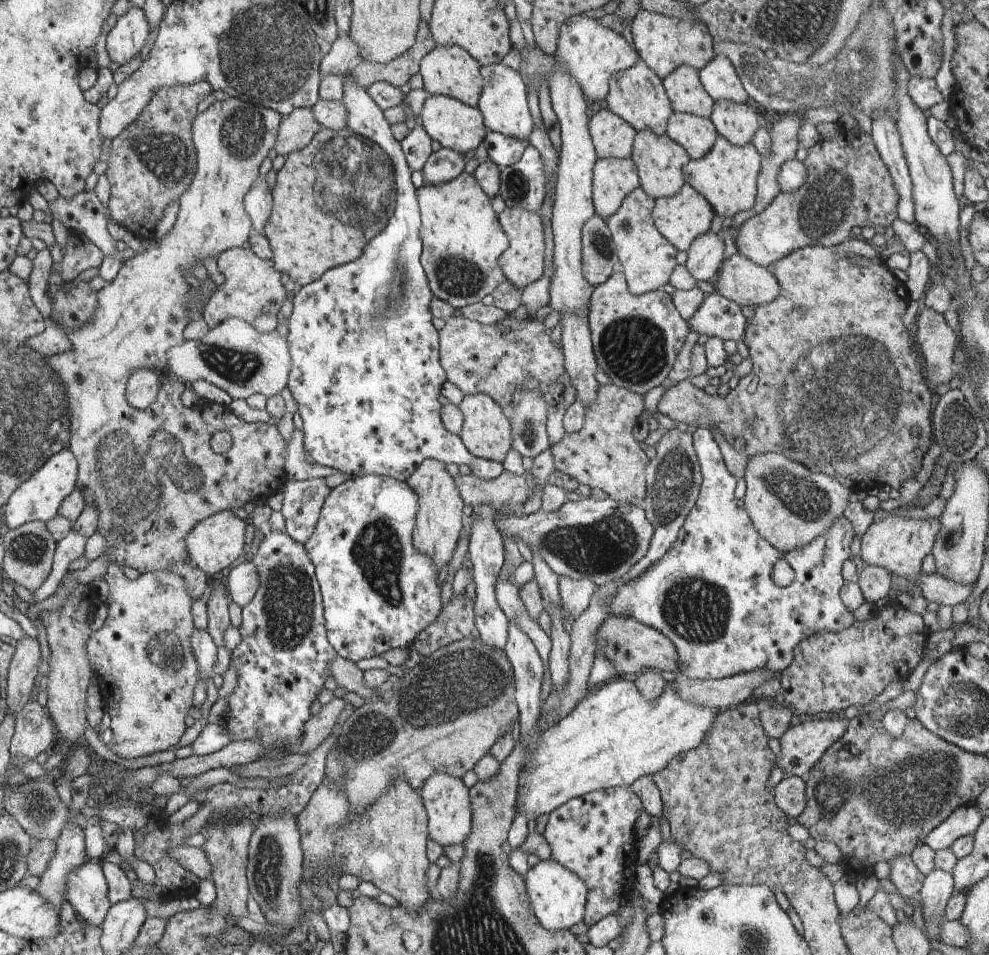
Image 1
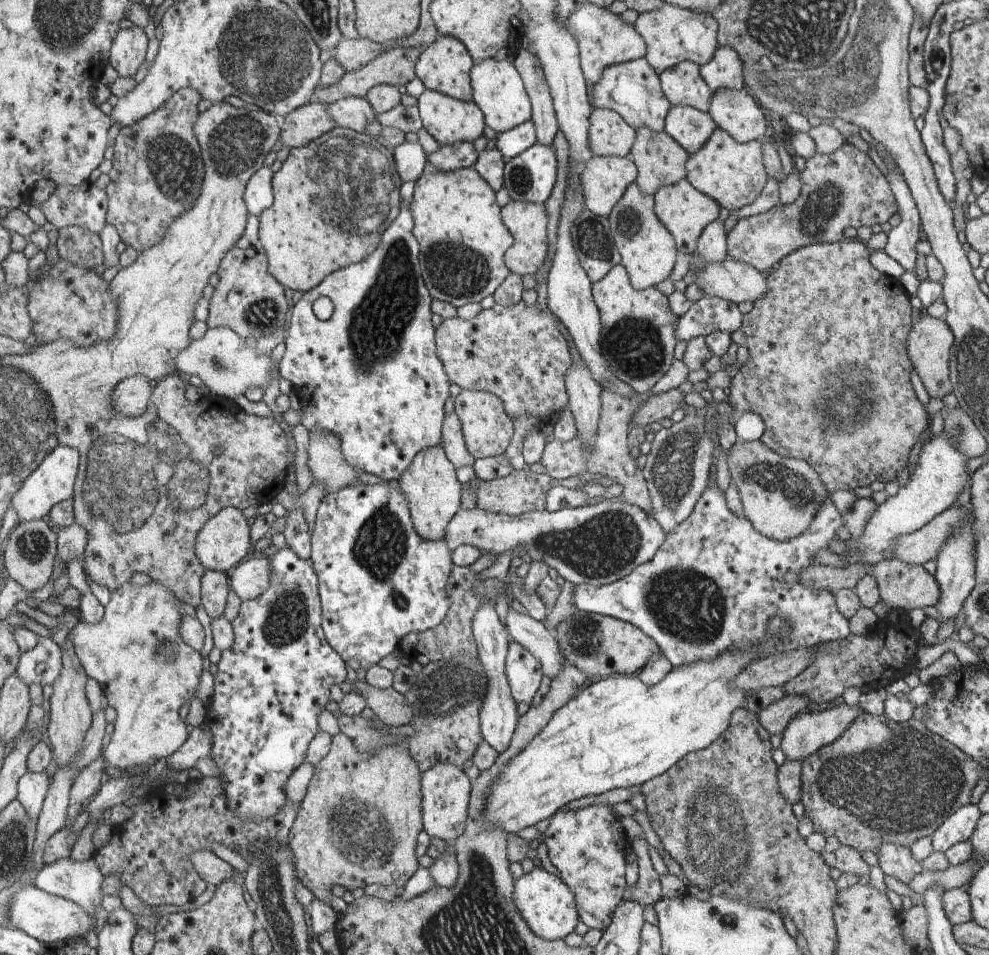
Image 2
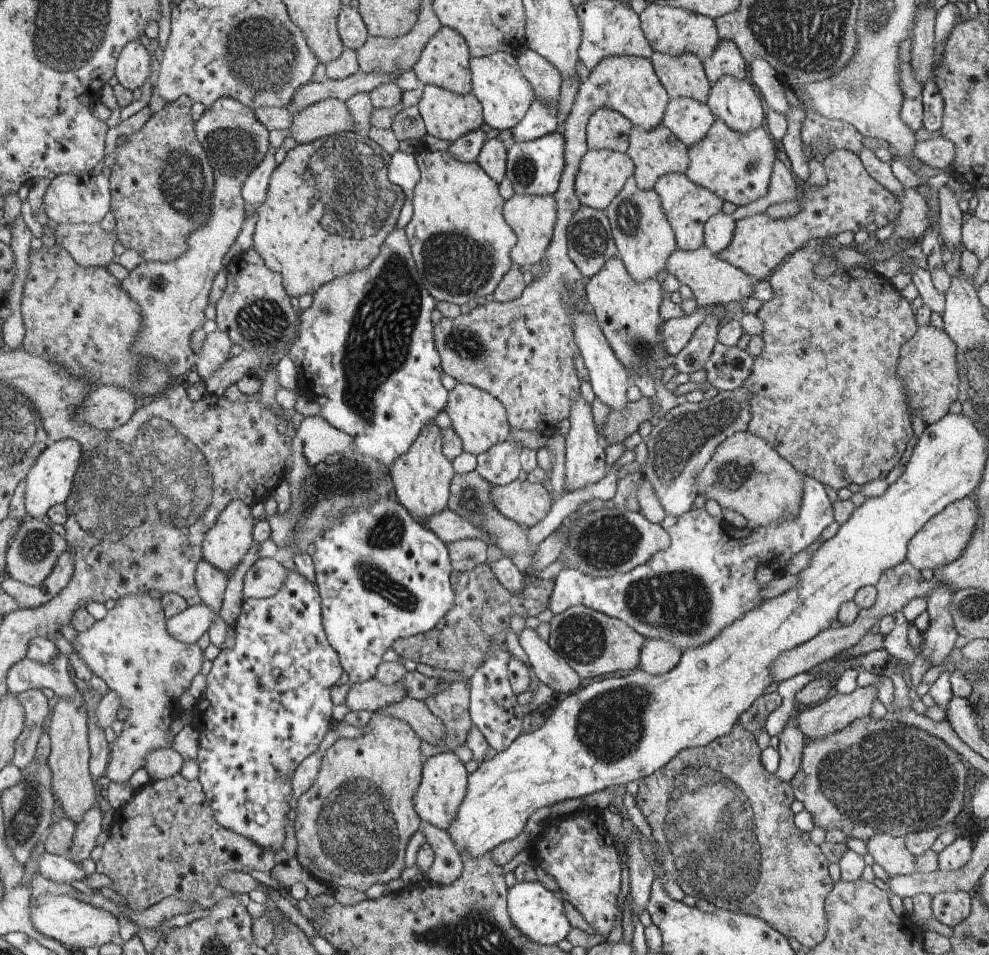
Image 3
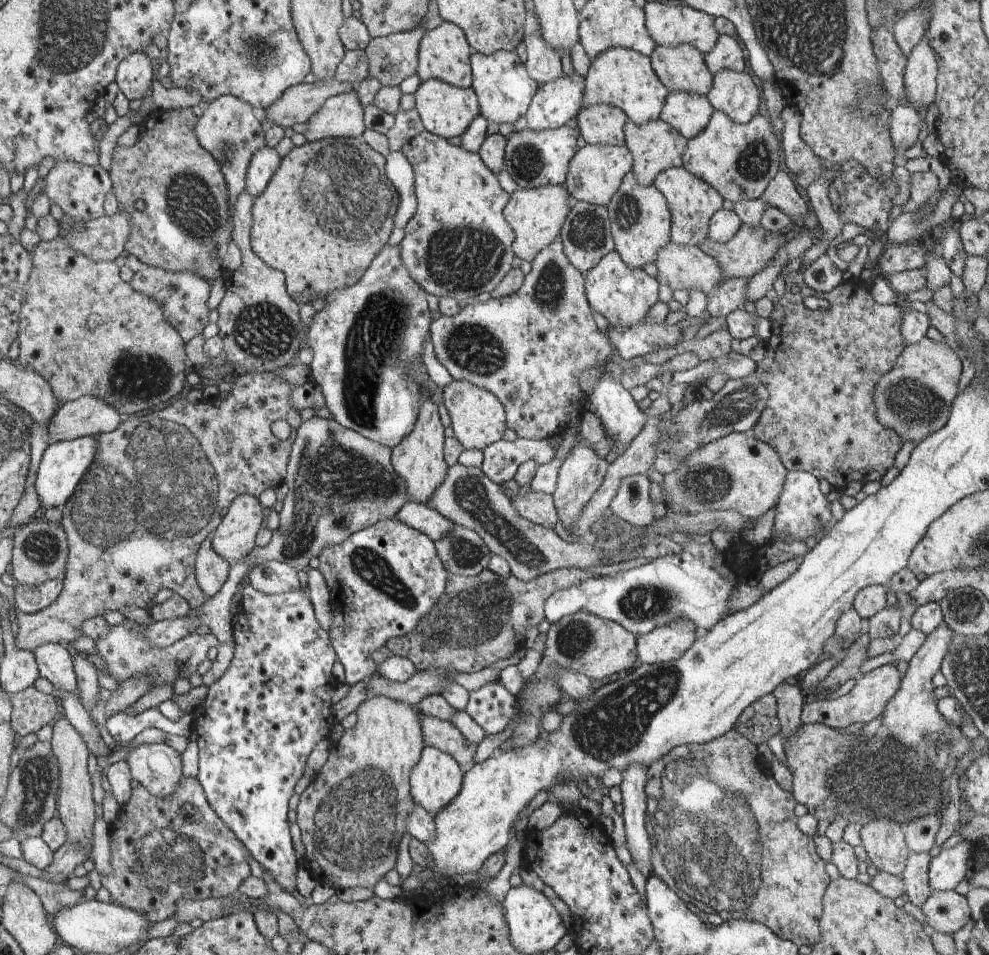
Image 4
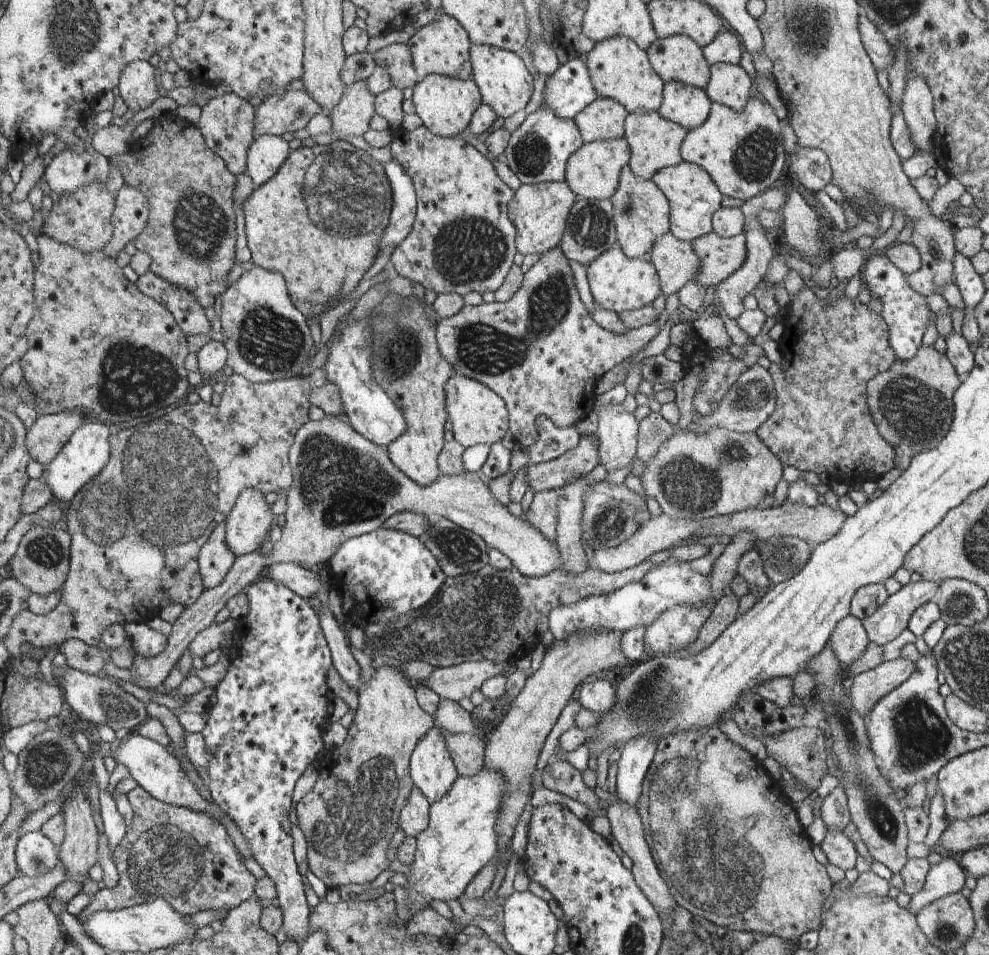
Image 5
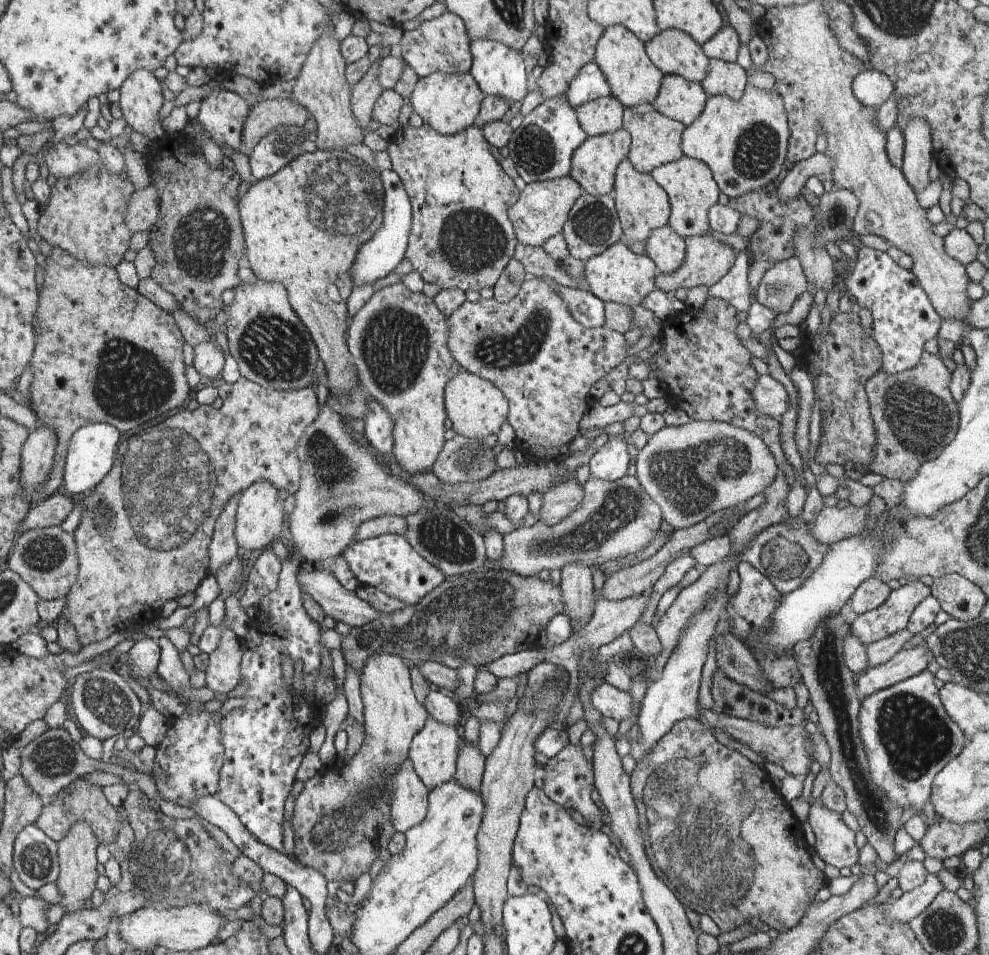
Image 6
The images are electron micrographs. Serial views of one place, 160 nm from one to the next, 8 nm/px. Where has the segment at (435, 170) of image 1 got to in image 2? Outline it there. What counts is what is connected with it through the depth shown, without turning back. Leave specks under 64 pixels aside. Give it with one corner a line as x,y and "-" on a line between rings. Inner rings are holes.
459,141
440,148
426,156
427,162
440,171
452,171
470,167
476,161
478,153
473,149
473,142

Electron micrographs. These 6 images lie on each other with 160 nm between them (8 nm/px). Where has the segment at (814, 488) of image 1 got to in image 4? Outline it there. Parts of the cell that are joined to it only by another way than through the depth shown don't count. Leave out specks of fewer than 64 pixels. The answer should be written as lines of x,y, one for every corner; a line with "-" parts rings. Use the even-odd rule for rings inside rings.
746,432
729,433
689,452
673,472
663,474
662,489
665,490
665,494
669,494
664,503
669,500
670,504
677,506
686,514
729,509
755,519
776,505
786,473
787,470
775,449

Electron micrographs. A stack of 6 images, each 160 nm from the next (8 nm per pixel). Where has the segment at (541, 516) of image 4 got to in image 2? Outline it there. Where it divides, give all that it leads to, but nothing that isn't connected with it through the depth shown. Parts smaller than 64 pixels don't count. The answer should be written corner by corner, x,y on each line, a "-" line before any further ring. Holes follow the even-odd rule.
512,470
507,476
490,481
481,481
474,478
469,482
470,491
474,492
477,508
490,513
518,517
519,515
545,510
546,492
551,488
551,477
545,473
532,473
531,471

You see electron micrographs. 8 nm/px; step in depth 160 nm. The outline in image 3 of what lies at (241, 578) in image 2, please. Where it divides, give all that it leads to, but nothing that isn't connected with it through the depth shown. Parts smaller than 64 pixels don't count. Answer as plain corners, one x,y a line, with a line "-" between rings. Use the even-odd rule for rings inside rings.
272,557
257,559
242,580
243,596
264,599
272,597
286,579
287,570

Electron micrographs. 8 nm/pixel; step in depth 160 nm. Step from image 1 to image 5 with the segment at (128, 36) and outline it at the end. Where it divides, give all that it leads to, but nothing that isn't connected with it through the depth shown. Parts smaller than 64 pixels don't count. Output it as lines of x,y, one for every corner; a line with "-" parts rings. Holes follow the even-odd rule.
139,59
130,62
122,70
118,78
118,95
122,98
126,108
137,112
147,108
157,98
155,88
155,70
147,64
147,60

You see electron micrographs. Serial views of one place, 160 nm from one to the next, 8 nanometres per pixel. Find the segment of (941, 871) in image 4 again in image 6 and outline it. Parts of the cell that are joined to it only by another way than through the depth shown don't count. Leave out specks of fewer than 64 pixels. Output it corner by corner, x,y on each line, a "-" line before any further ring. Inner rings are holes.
927,873
925,880
917,888
905,891
897,899
889,899
880,904
884,920
907,923
916,914
919,914
931,899
943,889
943,885
935,874

